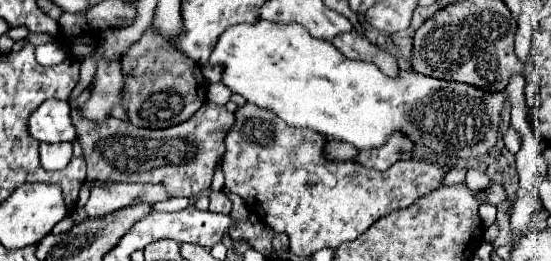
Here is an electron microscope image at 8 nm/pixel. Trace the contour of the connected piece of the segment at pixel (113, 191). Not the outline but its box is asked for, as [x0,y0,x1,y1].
[84,183,170,217]

